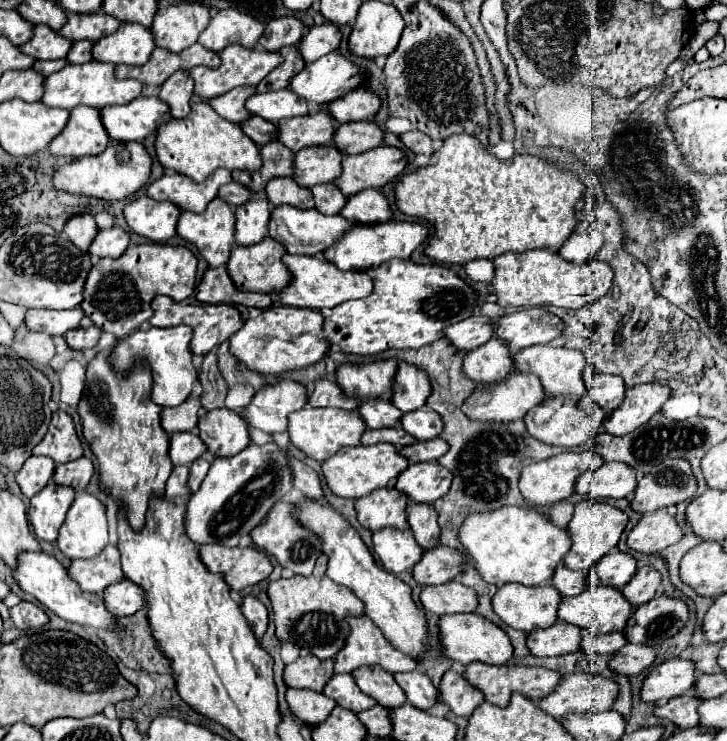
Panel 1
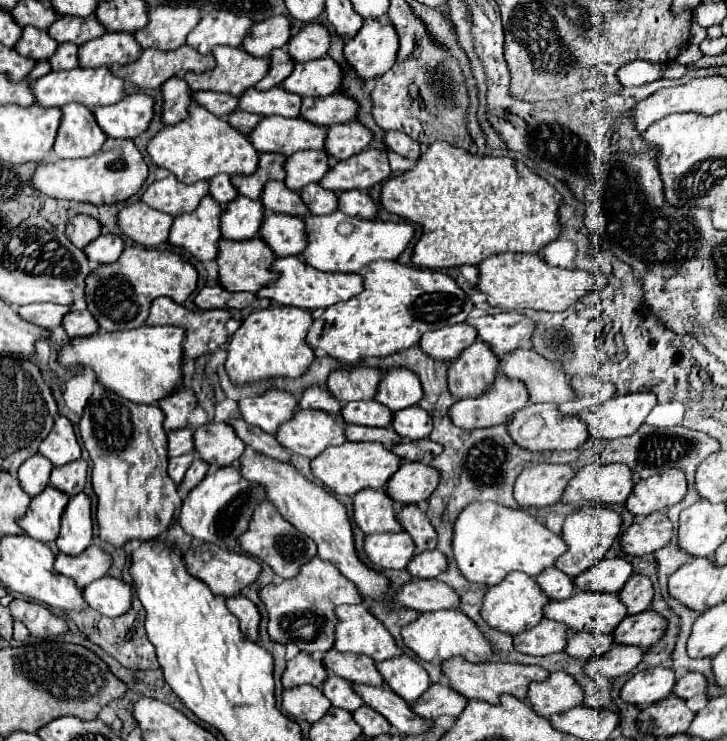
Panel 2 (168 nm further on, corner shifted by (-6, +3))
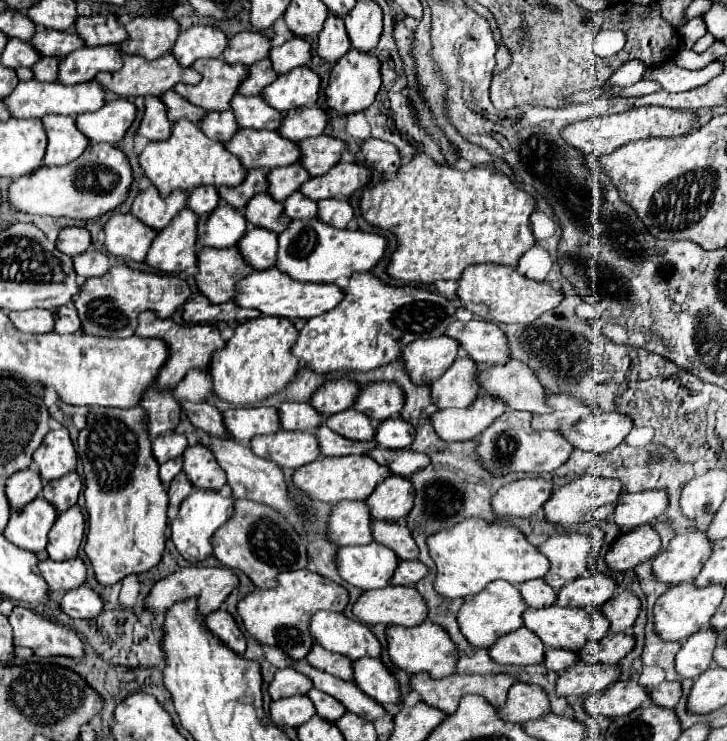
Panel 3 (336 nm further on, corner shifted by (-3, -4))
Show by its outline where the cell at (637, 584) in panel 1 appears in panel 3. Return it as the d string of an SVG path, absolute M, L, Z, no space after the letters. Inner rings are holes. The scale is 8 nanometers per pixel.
M618 590L602 606L602 614L610 622L610 632L628 632L638 612L640 612L640 600L628 590Z

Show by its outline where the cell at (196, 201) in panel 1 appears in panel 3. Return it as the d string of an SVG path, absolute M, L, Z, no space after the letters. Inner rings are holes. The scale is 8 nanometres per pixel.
M150 186L134 198L132 214L148 228L162 230L170 224L172 216L176 216L176 212L184 208L184 200L186 200L186 192L182 190L176 190L170 196L162 198L156 192L156 188Z

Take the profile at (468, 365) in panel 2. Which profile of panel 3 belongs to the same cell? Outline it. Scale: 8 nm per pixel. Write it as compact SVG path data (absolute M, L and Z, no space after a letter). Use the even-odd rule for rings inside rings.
M460 356L436 382L430 384L438 408L466 408L476 400L476 364Z

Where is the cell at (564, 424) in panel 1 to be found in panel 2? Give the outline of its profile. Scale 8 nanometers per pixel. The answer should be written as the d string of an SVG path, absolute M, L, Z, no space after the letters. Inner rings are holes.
M529 403L519 413L515 413L515 417L511 417L507 427L513 441L531 451L569 451L581 447L589 437L587 425L579 417L563 415L553 403Z

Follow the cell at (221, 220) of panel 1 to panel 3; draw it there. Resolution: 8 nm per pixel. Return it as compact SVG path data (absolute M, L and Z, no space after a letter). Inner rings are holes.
M180 210L172 222L160 230L144 260L158 272L176 274L196 266L196 214Z

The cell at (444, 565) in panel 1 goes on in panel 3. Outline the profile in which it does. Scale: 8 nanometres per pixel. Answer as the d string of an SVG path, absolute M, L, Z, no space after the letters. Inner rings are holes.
M402 560L398 564L398 568L394 570L392 582L396 586L414 586L420 578L424 578L428 574L428 568L420 562L420 560Z

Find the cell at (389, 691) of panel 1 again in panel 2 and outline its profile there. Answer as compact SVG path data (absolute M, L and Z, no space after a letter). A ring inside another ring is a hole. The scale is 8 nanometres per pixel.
M331 649L327 655L323 655L323 659L327 669L343 679L349 679L353 683L373 685L373 687L385 687L385 679L377 671L377 663L371 661L371 657L339 653L337 649Z

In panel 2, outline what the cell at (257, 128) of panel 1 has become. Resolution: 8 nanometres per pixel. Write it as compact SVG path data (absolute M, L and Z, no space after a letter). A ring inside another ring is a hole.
M237 109L235 113L231 113L231 119L227 119L227 121L229 121L239 133L249 135L261 119L263 119L263 117L259 117L259 115L251 115L251 113L243 111L243 109Z

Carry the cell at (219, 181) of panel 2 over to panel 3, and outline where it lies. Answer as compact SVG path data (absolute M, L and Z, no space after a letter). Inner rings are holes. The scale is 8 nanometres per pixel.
M198 186L192 192L188 192L188 202L186 208L190 208L194 214L204 216L208 212L212 212L220 202L220 196L216 192L216 188L212 186Z

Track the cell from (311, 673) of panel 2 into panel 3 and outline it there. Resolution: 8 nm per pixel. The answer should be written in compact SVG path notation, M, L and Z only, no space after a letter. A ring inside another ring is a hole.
M284 668L276 672L274 680L268 686L268 692L272 700L280 700L294 694L306 694L310 688L312 688L312 680L300 676L300 672L296 672L294 668Z

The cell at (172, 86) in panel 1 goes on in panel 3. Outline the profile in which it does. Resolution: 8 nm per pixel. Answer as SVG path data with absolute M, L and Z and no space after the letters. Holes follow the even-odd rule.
M146 96L146 110L142 122L138 126L138 136L148 140L166 140L172 130L172 122L164 116L164 104L160 104L158 96Z

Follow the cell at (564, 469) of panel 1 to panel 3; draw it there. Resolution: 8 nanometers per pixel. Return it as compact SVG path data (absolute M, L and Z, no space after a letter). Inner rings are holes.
M522 478L504 484L492 496L490 504L498 518L504 516L528 518L542 508L542 504L550 498L550 494L552 494L552 482L542 478Z

